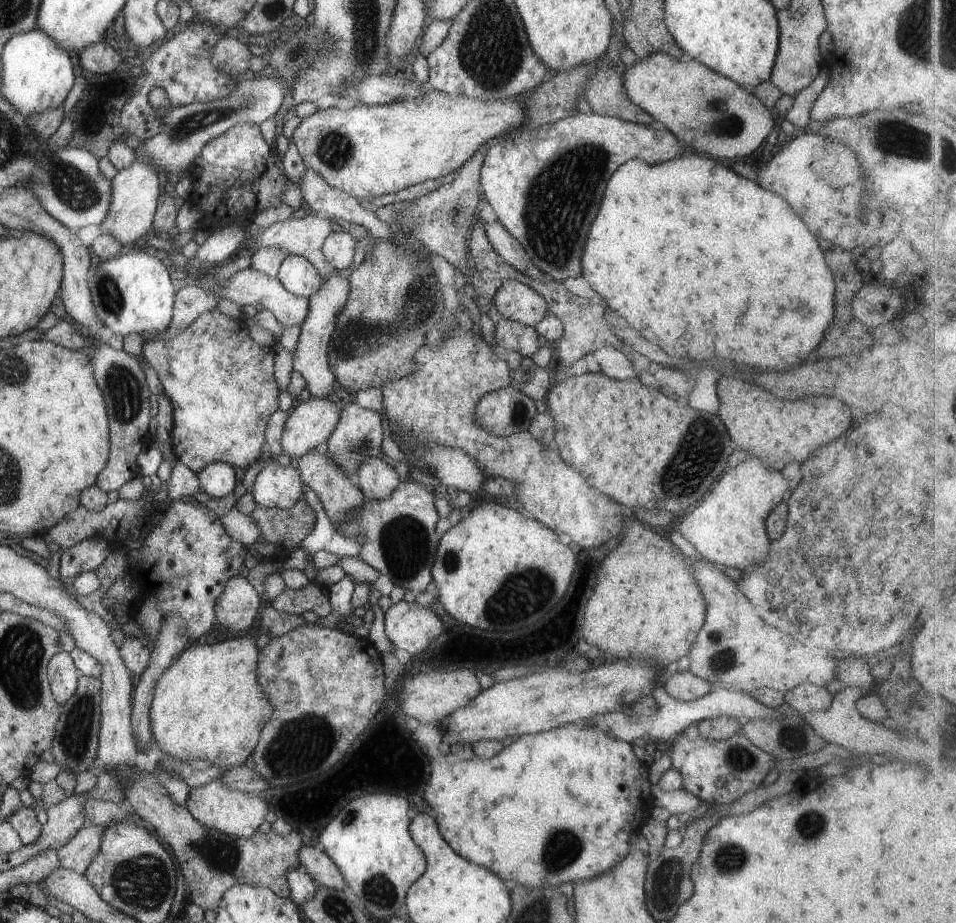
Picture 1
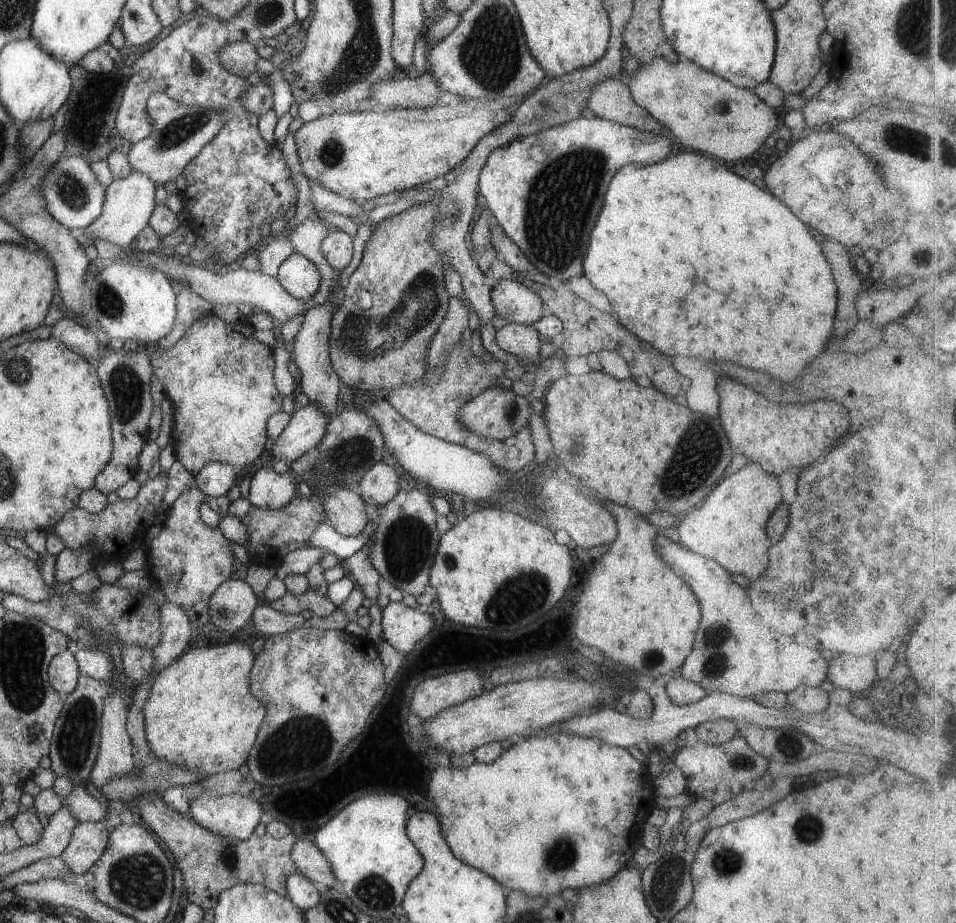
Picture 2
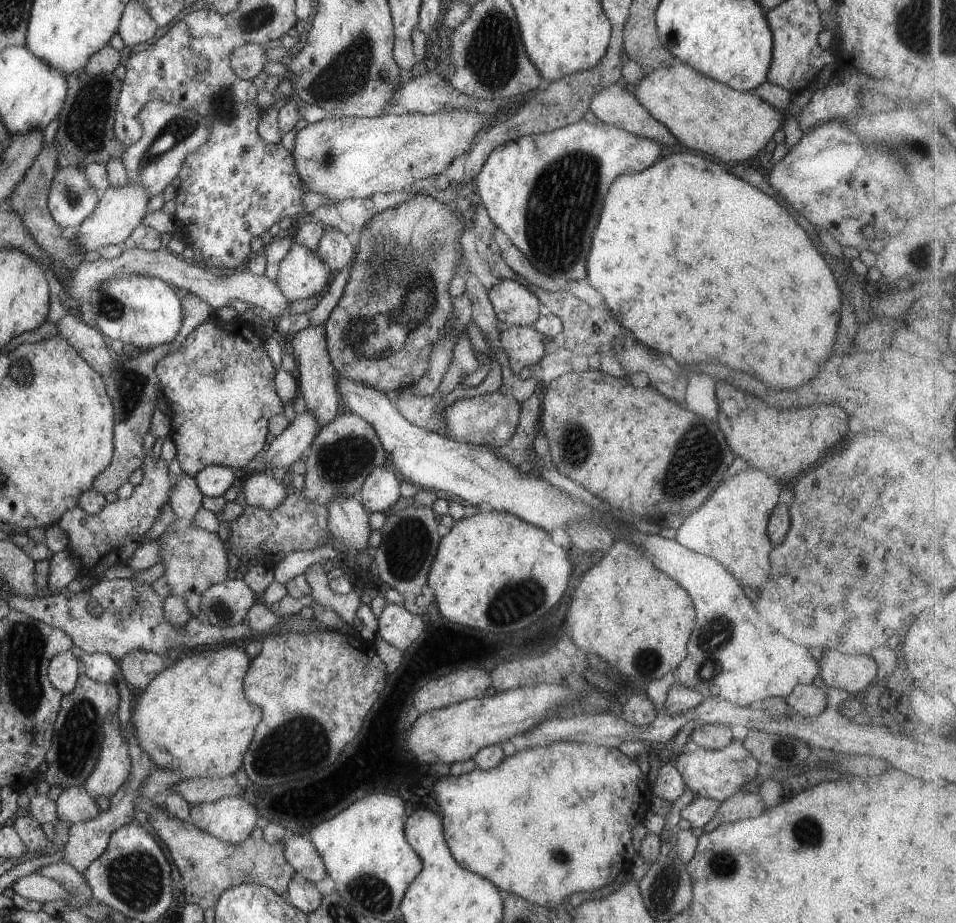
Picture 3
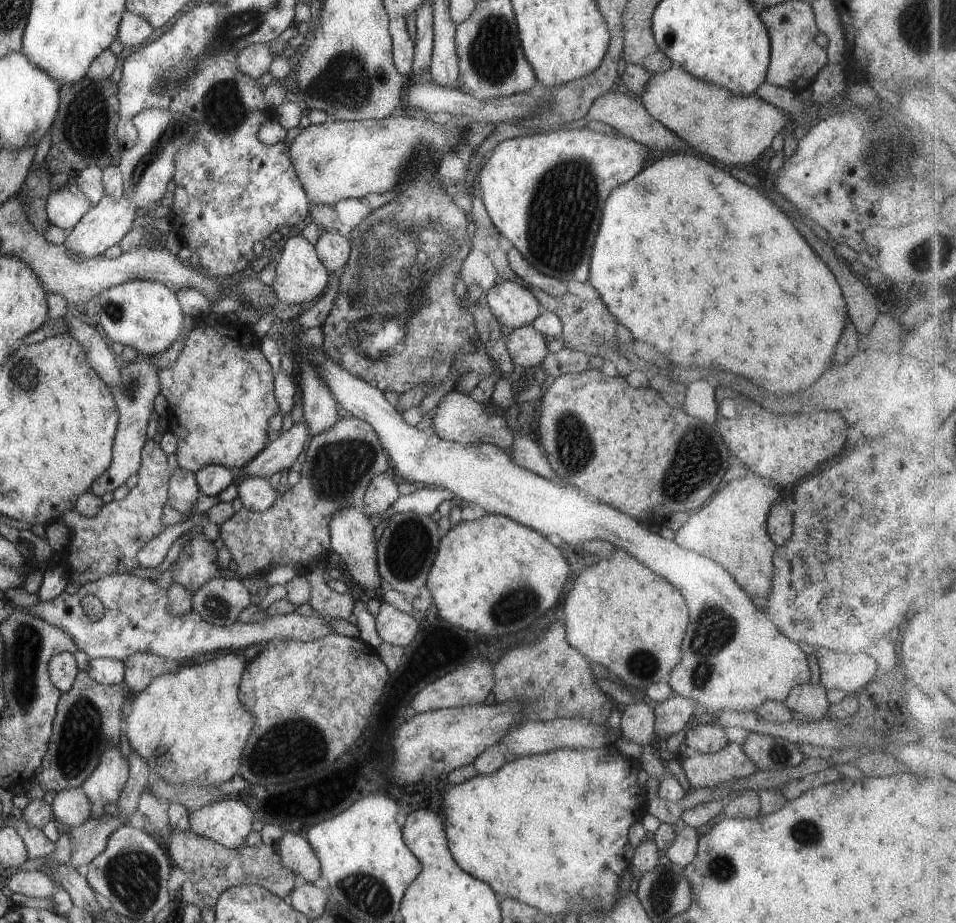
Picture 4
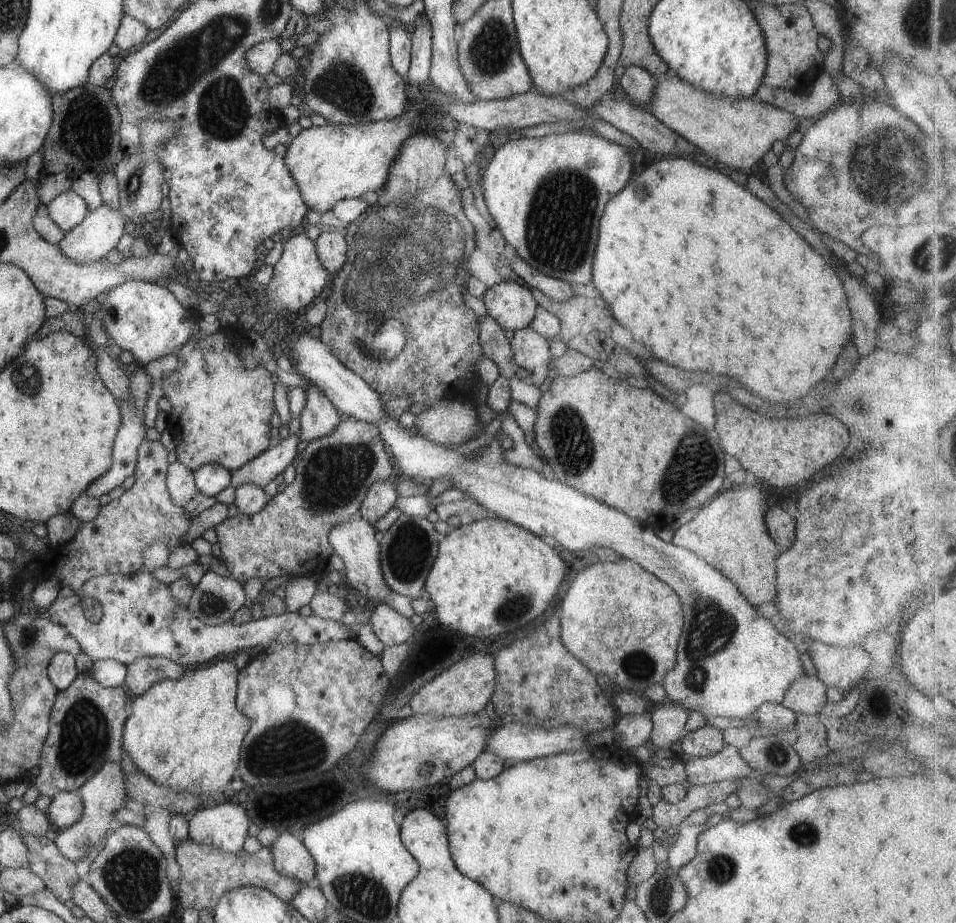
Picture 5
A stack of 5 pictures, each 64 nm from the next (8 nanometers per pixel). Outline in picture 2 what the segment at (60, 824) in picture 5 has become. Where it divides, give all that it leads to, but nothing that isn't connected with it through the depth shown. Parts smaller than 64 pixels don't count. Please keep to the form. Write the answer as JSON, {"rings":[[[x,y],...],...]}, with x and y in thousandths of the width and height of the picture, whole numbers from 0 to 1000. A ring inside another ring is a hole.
{"rings":[[[76,850],[66,869],[83,891],[104,891],[112,882],[112,870],[101,869],[85,850]]]}

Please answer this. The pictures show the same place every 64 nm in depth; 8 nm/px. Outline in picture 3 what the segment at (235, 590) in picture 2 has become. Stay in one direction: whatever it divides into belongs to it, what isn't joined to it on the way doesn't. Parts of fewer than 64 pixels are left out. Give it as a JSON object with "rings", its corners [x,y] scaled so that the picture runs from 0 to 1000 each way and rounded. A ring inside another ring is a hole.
{"rings":[[[235,627],[233,631],[223,633],[208,648],[208,664],[210,664],[210,670],[217,672],[223,678],[246,678],[246,676],[254,674],[256,663],[265,654],[265,642],[256,634],[254,627]]]}

